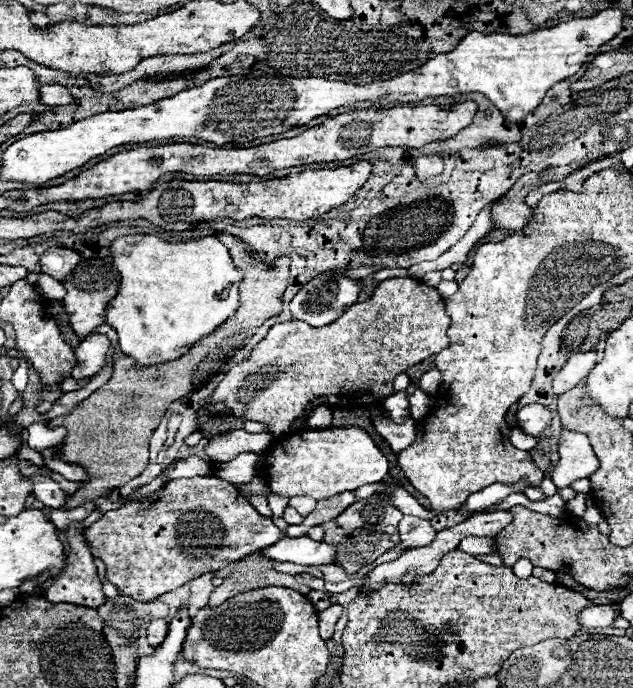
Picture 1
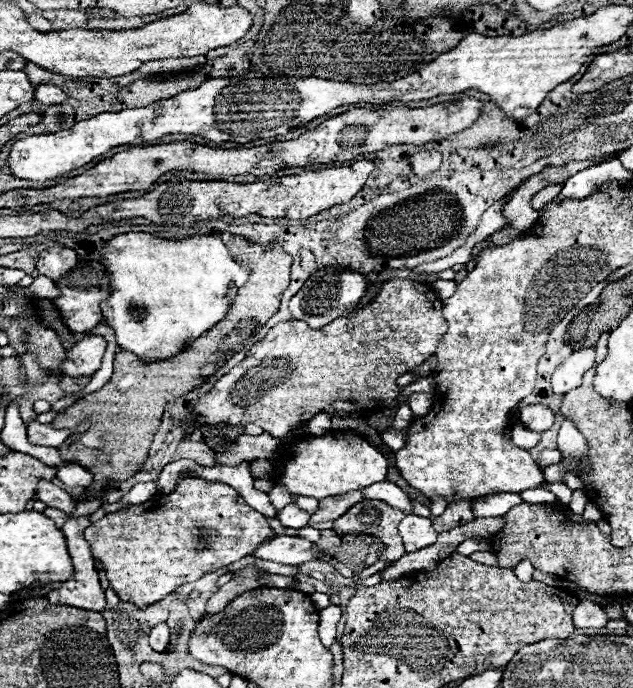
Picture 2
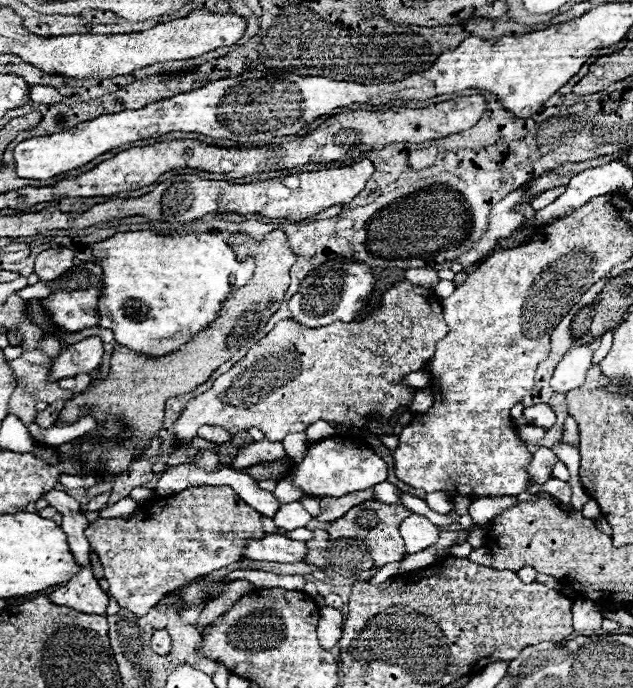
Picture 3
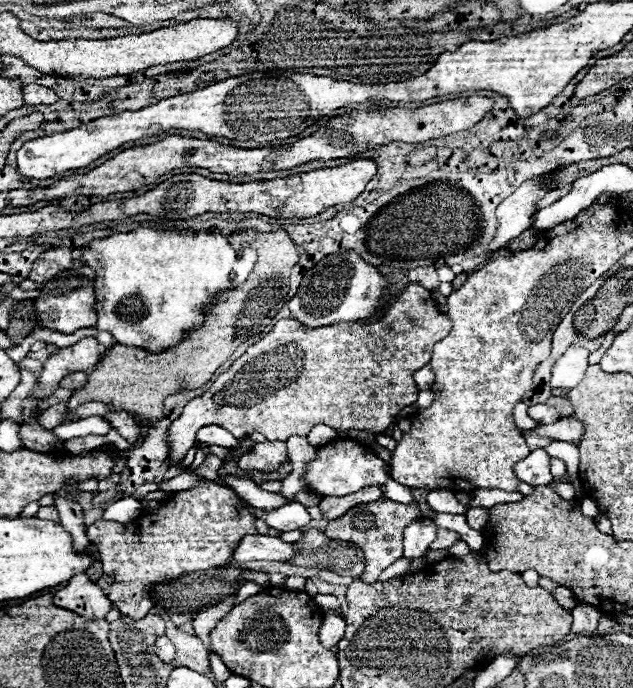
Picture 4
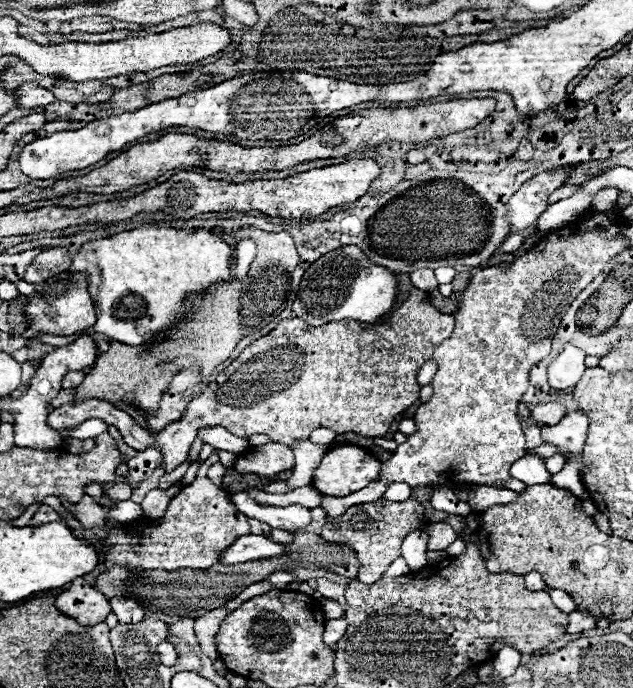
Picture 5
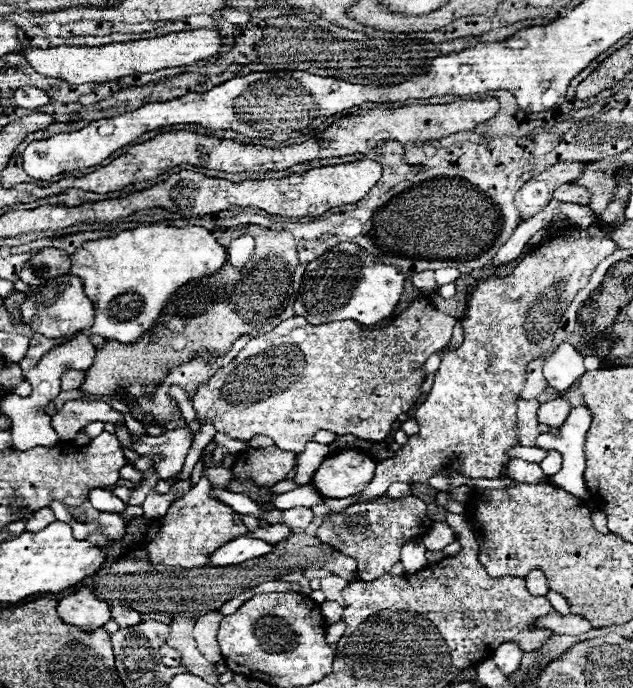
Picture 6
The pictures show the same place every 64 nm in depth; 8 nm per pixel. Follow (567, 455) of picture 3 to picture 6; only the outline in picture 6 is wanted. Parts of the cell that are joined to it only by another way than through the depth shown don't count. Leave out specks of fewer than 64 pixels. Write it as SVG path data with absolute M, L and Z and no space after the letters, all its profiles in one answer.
M516 446L508 454L514 456L514 458L522 458L522 460L530 460L530 462L540 462L548 454L548 450L534 448L534 446Z

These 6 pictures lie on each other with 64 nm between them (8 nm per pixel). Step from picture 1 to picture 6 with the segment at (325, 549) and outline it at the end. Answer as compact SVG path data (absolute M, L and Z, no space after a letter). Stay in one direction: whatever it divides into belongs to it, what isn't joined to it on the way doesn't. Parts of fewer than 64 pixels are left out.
M238 536L230 540L226 546L218 548L210 556L208 566L230 566L238 562L246 562L246 558L258 558L258 554L270 554L274 546L260 538L248 538L248 536Z

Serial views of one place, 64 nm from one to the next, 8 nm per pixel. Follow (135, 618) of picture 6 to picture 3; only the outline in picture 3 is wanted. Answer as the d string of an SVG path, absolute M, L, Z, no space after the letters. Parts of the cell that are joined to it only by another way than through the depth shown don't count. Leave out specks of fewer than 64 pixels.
M190 486L172 496L158 496L142 502L130 518L98 518L86 528L92 552L104 566L104 578L110 582L110 596L134 614L146 614L166 594L242 560L242 550L250 538L264 538L262 514L250 508L230 486Z

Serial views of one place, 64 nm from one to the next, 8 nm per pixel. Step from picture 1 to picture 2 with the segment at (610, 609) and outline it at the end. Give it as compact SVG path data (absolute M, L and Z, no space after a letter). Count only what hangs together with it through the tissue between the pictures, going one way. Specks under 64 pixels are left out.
M580 600L572 618L576 628L604 628L608 624L606 610L590 600Z

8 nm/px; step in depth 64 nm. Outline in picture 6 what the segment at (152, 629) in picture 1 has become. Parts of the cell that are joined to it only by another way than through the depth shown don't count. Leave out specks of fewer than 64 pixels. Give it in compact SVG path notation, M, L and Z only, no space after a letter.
M168 644L160 646L160 656L162 656L162 664L164 666L180 666L182 664L180 654L174 648L170 648Z

